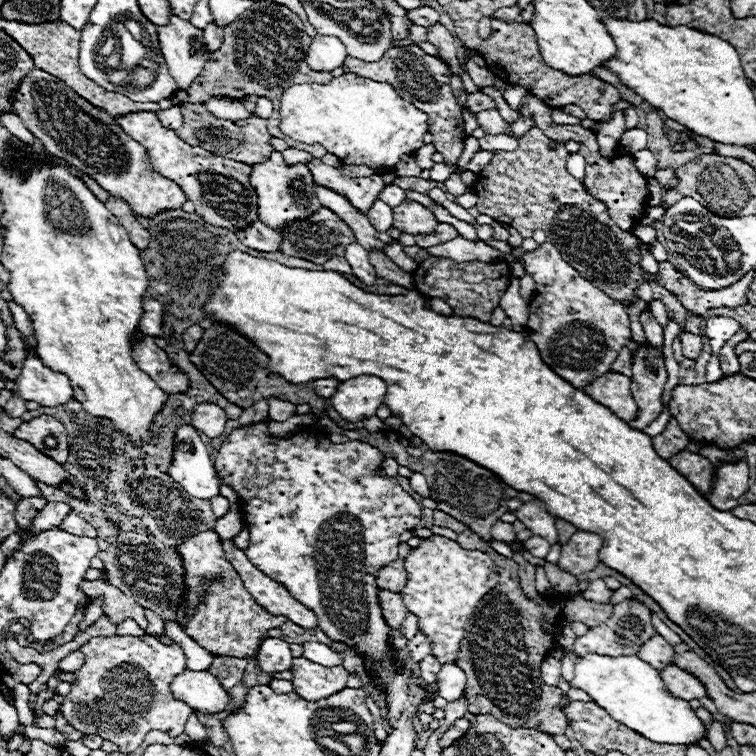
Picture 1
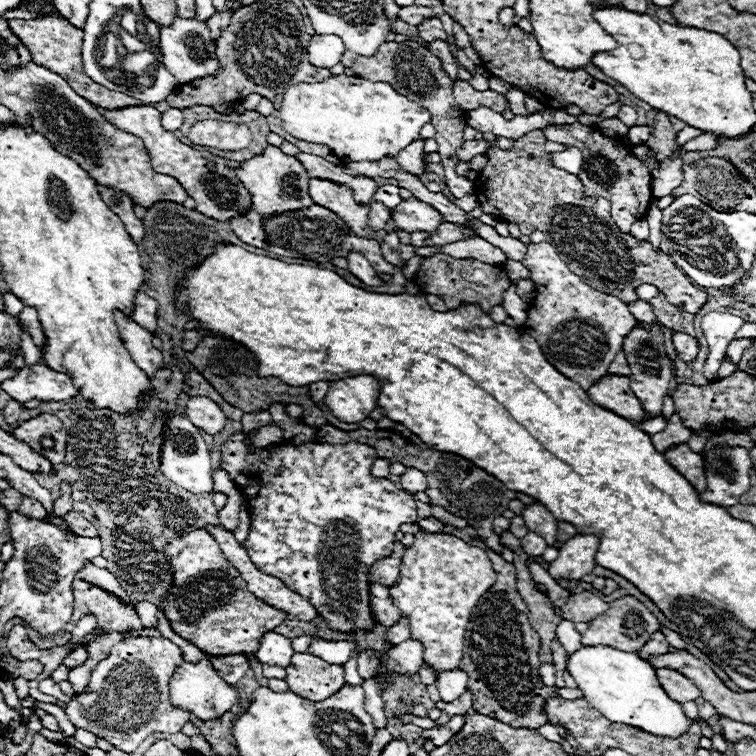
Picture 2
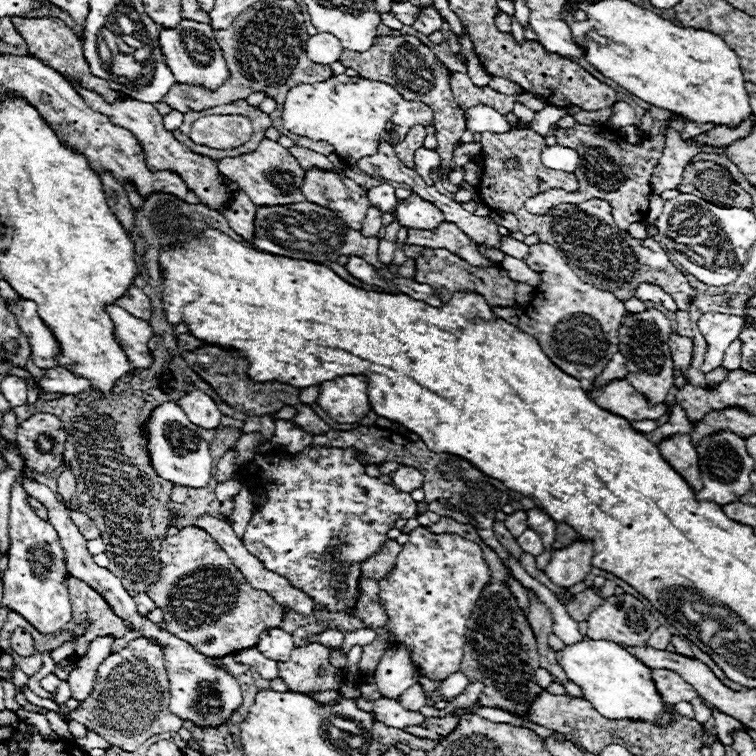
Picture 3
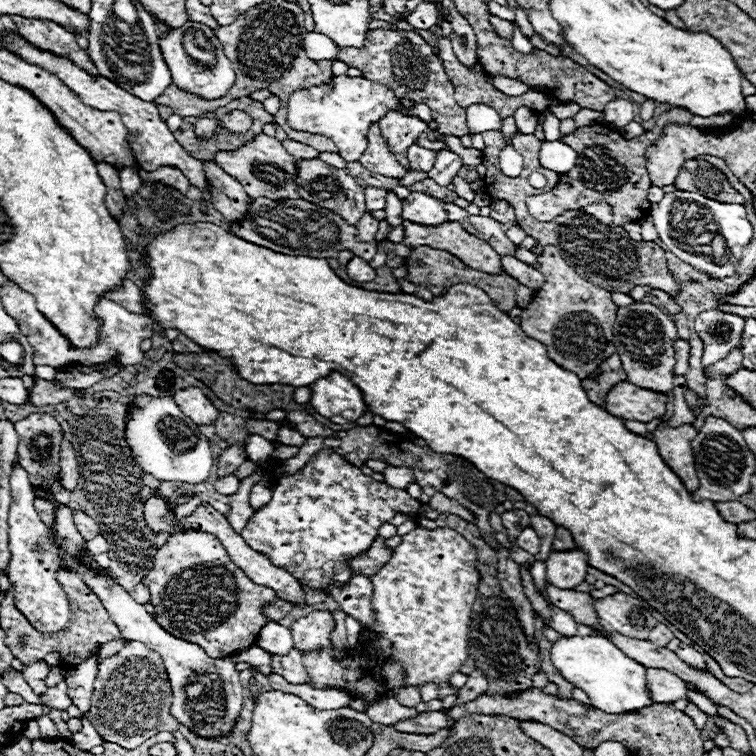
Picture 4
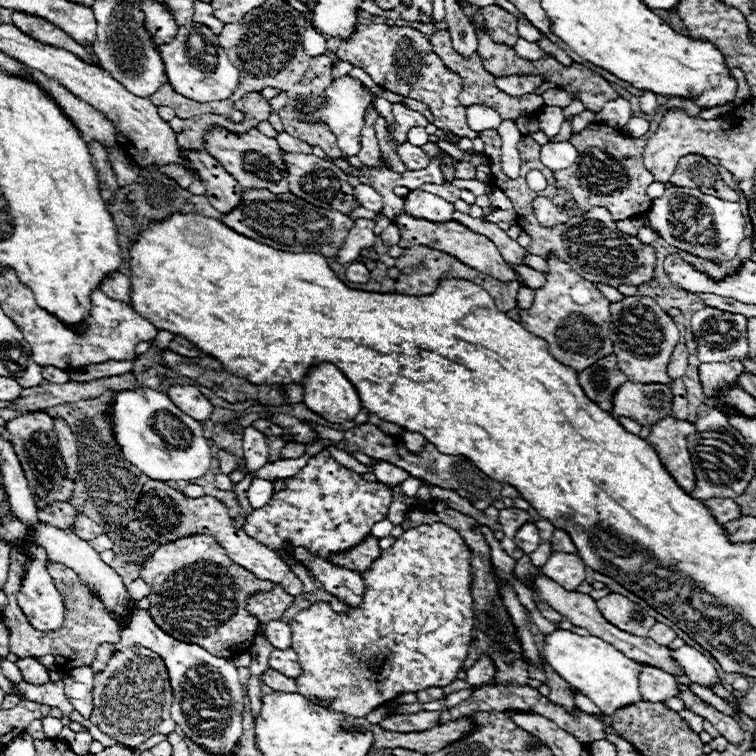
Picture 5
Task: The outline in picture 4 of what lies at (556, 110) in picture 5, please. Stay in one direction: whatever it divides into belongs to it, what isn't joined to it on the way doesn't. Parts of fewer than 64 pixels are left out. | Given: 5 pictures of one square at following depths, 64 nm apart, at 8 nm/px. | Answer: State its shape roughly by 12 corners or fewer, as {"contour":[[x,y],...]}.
{"contour":[[549,109],[544,115],[546,141],[560,139],[560,120]]}

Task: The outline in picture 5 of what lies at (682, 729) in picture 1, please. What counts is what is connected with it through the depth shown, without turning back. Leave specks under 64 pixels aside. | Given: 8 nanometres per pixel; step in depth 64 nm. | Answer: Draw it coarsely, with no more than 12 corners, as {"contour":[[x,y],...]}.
{"contour":[[556,628],[542,656],[606,716],[642,700],[642,666]]}

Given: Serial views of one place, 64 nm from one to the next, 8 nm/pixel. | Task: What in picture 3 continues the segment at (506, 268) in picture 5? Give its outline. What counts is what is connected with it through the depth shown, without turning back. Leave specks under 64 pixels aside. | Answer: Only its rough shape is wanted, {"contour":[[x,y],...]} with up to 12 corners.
{"contour":[[454,222],[412,230],[406,244],[444,248],[472,266],[496,266]]}

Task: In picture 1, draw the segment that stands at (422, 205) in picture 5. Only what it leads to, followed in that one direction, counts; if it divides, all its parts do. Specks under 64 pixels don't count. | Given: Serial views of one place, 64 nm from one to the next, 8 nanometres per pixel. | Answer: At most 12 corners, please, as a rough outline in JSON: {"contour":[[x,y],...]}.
{"contour":[[406,200],[394,208],[394,226],[428,234],[438,220],[426,206]]}

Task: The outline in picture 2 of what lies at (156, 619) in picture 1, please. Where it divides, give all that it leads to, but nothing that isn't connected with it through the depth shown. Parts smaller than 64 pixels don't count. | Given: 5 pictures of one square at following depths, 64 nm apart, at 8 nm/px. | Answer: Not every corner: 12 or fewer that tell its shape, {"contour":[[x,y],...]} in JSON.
{"contour":[[136,602],[142,624],[156,626],[158,608],[152,602]]}

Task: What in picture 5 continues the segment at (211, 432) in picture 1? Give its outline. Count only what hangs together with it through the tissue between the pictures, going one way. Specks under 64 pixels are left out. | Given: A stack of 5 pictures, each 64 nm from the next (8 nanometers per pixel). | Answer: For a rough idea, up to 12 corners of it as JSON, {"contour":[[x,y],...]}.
{"contour":[[192,384],[170,386],[168,398],[200,422],[212,414],[212,404]]}

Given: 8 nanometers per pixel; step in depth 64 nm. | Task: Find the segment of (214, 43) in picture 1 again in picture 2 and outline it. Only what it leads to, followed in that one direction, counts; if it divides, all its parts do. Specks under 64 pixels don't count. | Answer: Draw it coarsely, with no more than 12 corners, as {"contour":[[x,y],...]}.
{"contour":[[214,12],[208,28],[214,40],[230,24],[234,12]]}

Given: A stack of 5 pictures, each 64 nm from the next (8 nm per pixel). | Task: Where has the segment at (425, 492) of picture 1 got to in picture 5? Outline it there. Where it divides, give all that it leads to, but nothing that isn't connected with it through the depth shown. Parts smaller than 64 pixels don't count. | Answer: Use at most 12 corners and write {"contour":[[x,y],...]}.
{"contour":[[374,460],[370,472],[382,484],[400,484],[408,472]]}

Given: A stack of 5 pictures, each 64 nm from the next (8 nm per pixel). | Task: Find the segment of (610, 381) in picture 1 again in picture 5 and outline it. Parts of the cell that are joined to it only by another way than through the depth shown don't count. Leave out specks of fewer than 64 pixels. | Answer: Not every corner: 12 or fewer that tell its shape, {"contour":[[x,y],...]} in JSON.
{"contour":[[624,382],[614,418],[656,424],[672,414],[668,384]]}

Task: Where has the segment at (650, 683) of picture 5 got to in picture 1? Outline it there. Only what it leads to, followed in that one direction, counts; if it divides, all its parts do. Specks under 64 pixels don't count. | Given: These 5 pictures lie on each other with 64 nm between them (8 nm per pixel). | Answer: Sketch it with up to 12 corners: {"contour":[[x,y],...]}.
{"contour":[[666,666],[660,670],[670,694],[682,700],[706,696],[692,674]]}

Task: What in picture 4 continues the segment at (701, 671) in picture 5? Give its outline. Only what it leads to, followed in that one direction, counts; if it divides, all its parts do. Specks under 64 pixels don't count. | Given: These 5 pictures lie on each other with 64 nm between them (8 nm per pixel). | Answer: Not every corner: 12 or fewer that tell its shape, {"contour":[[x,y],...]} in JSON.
{"contour":[[680,644],[676,656],[696,670],[706,670],[706,660],[698,650]]}

